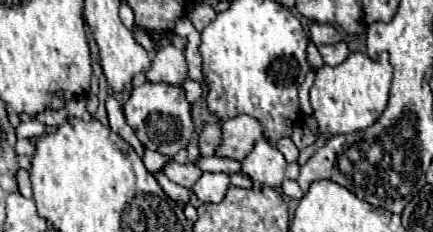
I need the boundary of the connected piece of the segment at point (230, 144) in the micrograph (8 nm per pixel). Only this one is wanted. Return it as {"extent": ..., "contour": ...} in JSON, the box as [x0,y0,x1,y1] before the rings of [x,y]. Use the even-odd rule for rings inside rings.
{"extent":[215,116,261,160],"contour":[[[235,116],[223,124],[223,138],[215,148],[217,158],[243,160],[261,138],[261,126],[251,116]]]}

